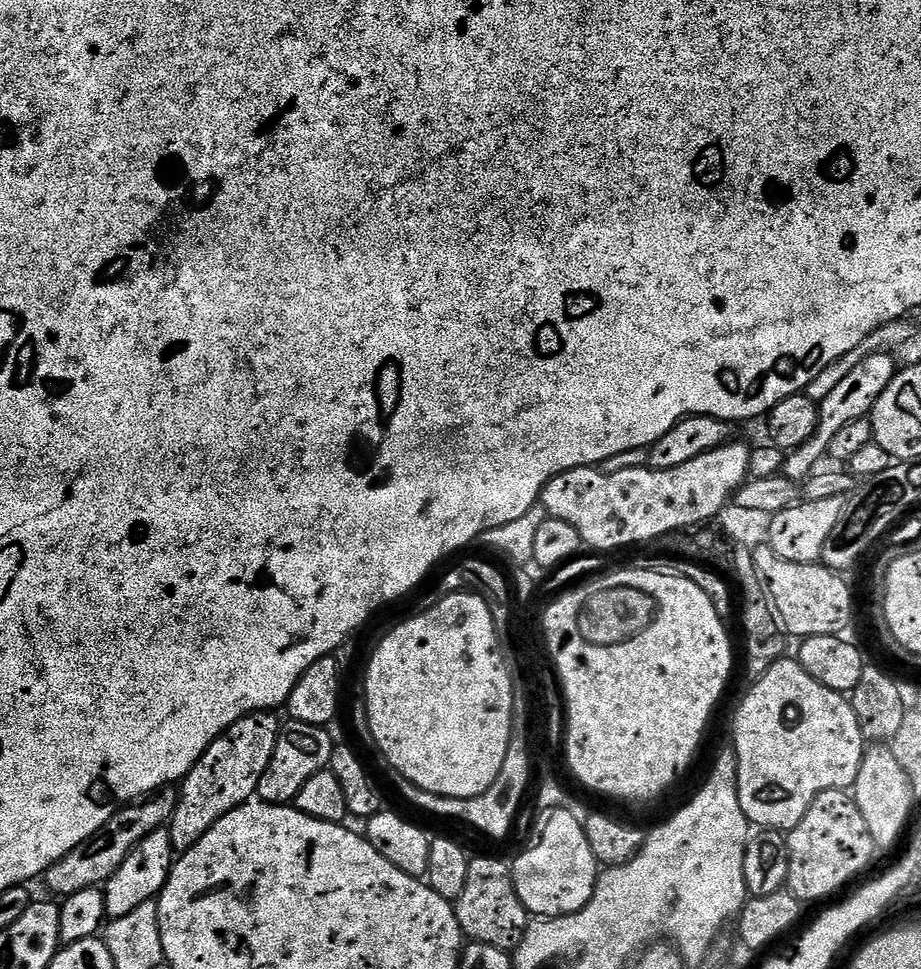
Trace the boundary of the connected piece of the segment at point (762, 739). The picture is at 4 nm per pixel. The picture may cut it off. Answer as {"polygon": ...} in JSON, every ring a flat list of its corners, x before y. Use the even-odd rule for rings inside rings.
{"polygon":[[785,658,774,662,764,677,751,687,732,724,731,743,736,750,738,798,749,825,787,834,798,826,798,822,802,822,810,802,814,802,822,790,848,790,855,785,866,741,858,726,851,699,845,693,822,686,822,682,814,682,814,678,802,670,799,659]]}

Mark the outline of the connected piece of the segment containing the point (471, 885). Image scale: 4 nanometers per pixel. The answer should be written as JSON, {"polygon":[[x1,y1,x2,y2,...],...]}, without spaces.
{"polygon":[[476,856,470,859,470,871,466,877,466,887,454,901,460,931,469,941,489,944,495,948,515,950,529,935,530,913,524,909,512,881,512,870,507,863,492,856]]}

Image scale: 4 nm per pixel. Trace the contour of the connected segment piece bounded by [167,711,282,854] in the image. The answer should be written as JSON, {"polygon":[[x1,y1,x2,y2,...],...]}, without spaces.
{"polygon":[[271,711,252,712,243,716,234,726,230,726,204,751,202,758,184,777,178,788,176,808,172,811,172,819,167,825,172,839,172,847,183,854,192,849,230,810,240,804,249,803,256,796,256,787,266,774,266,766,270,766,272,751,276,745,276,736,281,730,281,721,276,721]]}

